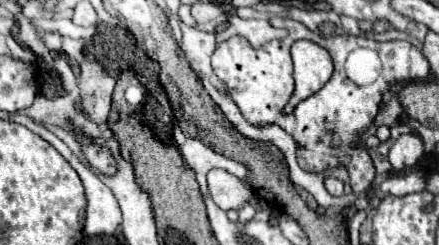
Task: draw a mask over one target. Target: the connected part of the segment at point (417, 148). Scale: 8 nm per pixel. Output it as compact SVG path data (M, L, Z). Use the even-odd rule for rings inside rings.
M413 133L409 135L399 135L397 141L391 145L389 149L389 163L393 169L401 171L401 169L407 169L407 167L413 167L421 155L423 155L423 141L421 137L415 137Z

